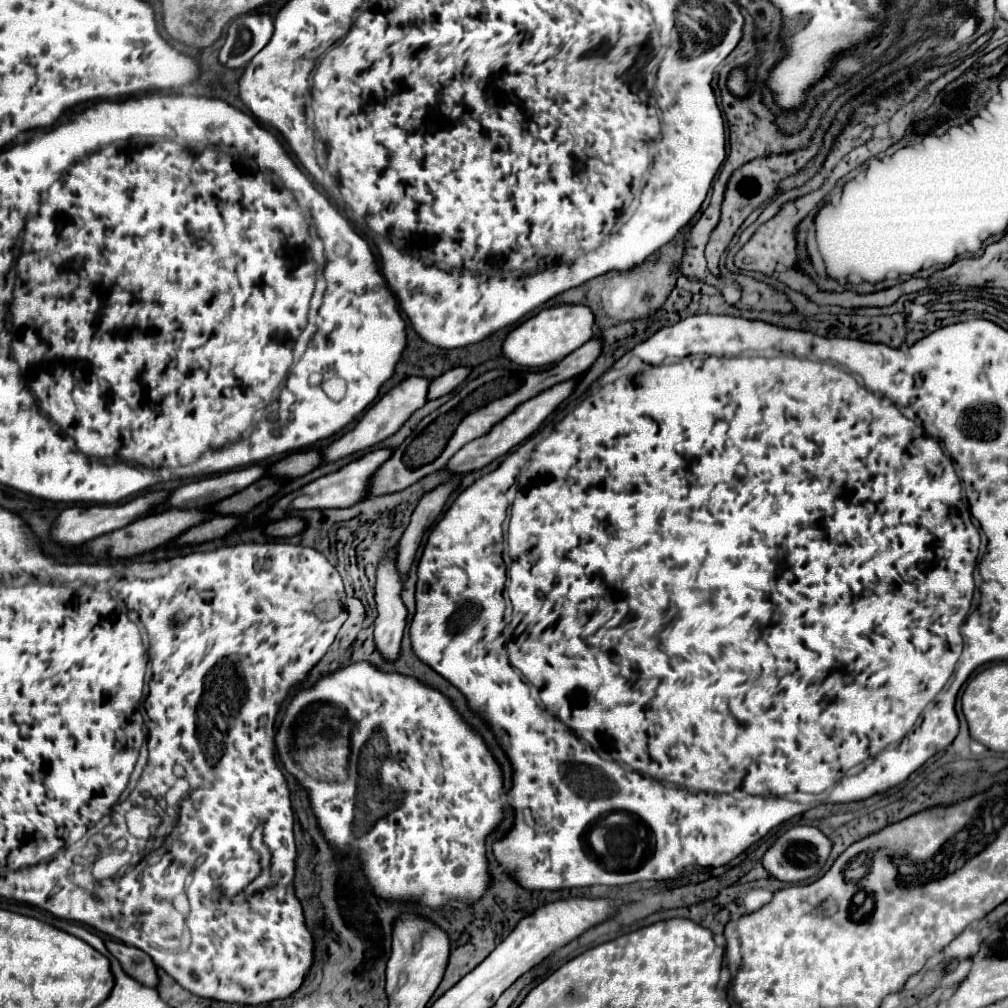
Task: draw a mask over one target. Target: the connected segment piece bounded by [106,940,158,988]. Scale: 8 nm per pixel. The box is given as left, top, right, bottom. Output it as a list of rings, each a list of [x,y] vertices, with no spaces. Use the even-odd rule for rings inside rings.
[[[108,940],[106,948],[120,962],[124,972],[128,972],[128,976],[132,976],[134,980],[138,980],[144,986],[156,988],[156,980],[158,980],[156,966],[146,952],[142,952],[134,946],[126,946],[122,942],[114,942],[114,940]]]

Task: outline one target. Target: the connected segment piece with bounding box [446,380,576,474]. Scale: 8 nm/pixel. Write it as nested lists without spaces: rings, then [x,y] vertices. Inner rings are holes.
[[[566,380],[566,382],[560,382],[560,384],[552,386],[552,388],[546,390],[546,392],[542,392],[542,394],[530,398],[528,402],[520,404],[520,408],[516,408],[508,418],[504,418],[502,422],[498,422],[486,436],[476,438],[476,440],[472,440],[470,444],[466,444],[462,450],[458,450],[458,452],[450,458],[450,462],[448,462],[446,468],[448,468],[452,474],[466,474],[466,472],[484,468],[486,464],[490,464],[490,462],[492,462],[494,458],[498,458],[498,456],[508,454],[514,446],[522,444],[524,440],[528,440],[528,438],[538,430],[538,426],[542,424],[542,420],[544,420],[548,414],[552,414],[552,410],[554,410],[562,400],[566,400],[566,398],[570,396],[570,392],[574,390],[574,386],[576,386],[576,380]]]

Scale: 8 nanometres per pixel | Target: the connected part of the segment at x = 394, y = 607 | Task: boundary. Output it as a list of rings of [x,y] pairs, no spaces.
[[[396,550],[386,552],[376,574],[376,604],[378,618],[374,628],[376,650],[384,660],[396,662],[400,656],[400,640],[406,626],[406,608],[400,600],[402,582],[396,570]]]

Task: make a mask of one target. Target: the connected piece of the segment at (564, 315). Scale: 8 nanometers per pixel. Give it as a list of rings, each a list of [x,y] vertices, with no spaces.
[[[560,304],[552,308],[544,308],[532,318],[518,324],[504,340],[502,354],[518,366],[528,368],[544,368],[560,362],[576,348],[586,344],[594,334],[594,316],[590,308],[578,304]]]

